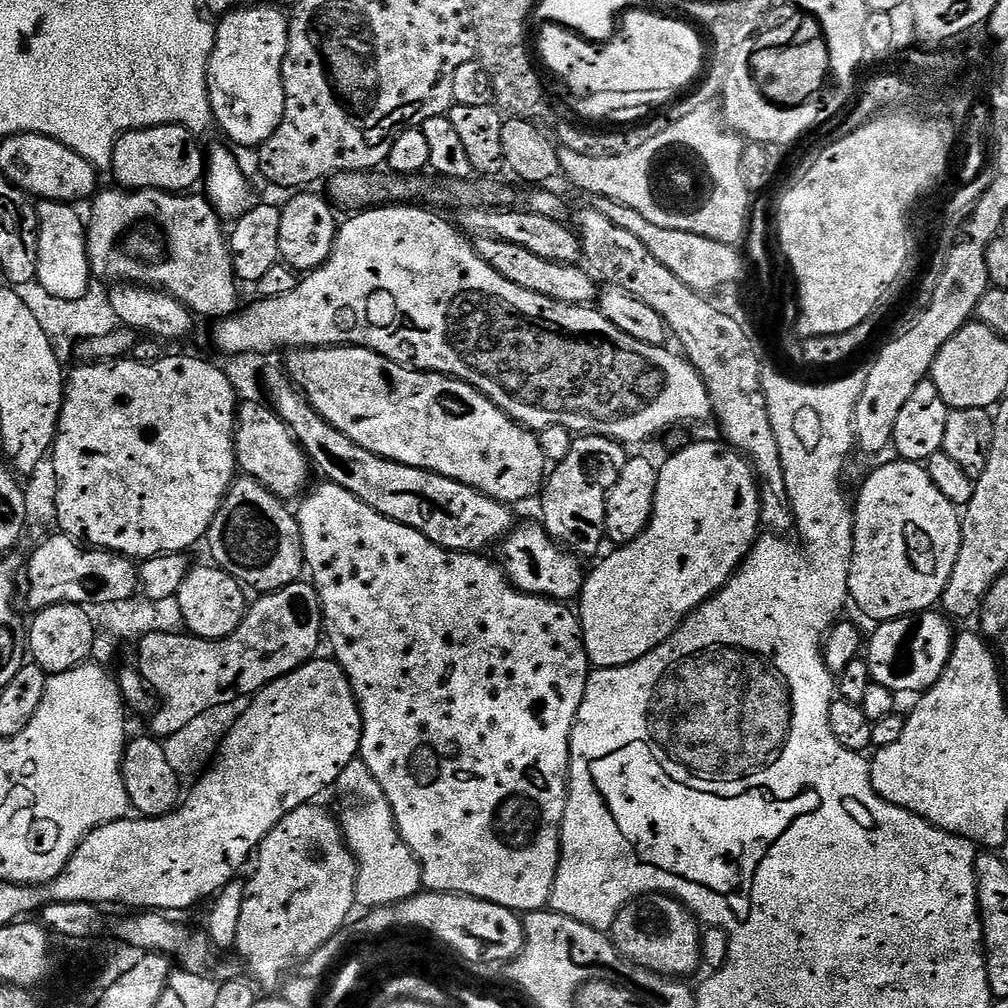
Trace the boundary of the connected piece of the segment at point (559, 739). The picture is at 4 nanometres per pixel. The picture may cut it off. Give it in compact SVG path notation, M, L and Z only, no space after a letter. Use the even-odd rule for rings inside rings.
M320 482L316 492L309 491L307 495L299 501L300 508L295 509L296 521L300 524L302 534L302 550L304 551L304 562L307 571L312 571L310 576L311 583L315 584L322 610L324 611L324 626L327 639L332 639L334 659L340 665L340 669L348 676L348 681L352 684L352 689L356 694L356 700L360 704L360 713L364 729L362 730L362 742L360 743L359 759L363 760L364 765L378 778L378 786L386 794L390 806L394 810L396 825L400 831L401 838L406 842L408 849L416 855L416 860L420 863L420 878L423 887L429 892L457 892L463 896L473 896L494 902L498 906L506 906L514 910L517 914L527 914L538 912L549 907L554 890L554 880L558 874L560 865L560 831L562 822L566 814L566 802L568 801L568 769L570 767L570 742L572 741L572 727L578 714L578 706L582 706L584 691L588 685L588 673L590 665L586 646L584 645L584 635L580 629L580 617L575 611L572 612L567 603L558 600L549 600L547 596L531 596L529 592L521 592L511 580L508 579L503 567L499 563L491 564L488 560L483 560L483 555L471 552L451 552L448 548L440 548L434 542L430 542L418 530L414 530L405 524L394 522L386 518L378 510L374 510L366 502L362 502L350 490L331 482Z

